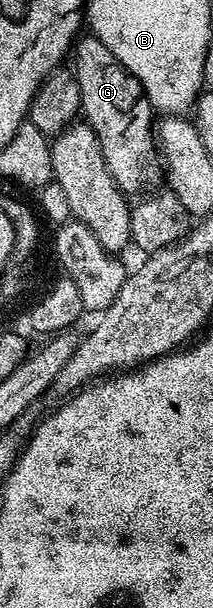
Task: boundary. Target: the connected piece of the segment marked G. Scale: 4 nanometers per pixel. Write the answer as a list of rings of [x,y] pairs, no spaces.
[[[93,35],[80,36],[73,46],[74,57],[73,72],[77,87],[81,87],[81,113],[101,143],[109,175],[113,175],[124,195],[154,194],[164,184],[165,166],[153,121],[151,125],[151,100],[144,93],[139,80],[115,58],[105,43],[101,43],[101,39]]]

